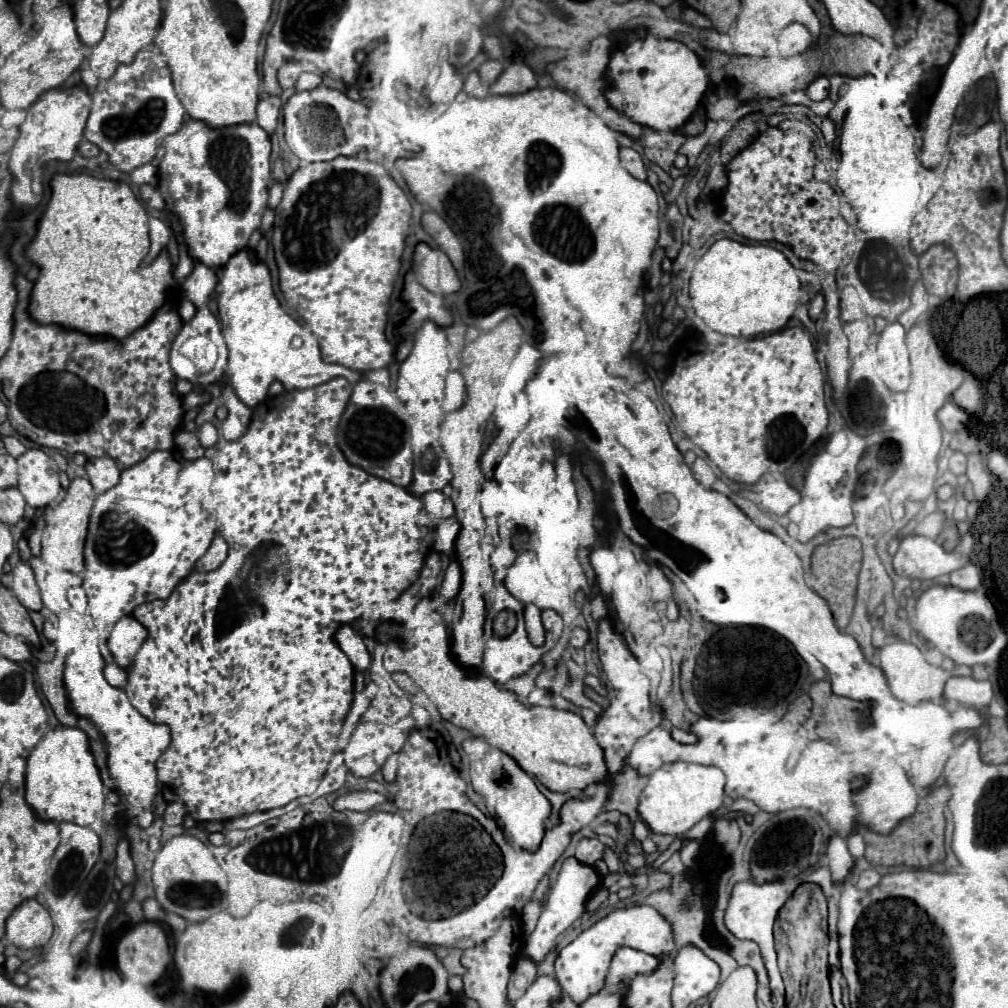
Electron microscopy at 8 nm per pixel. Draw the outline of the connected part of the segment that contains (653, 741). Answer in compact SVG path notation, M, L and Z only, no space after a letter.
M656 726L634 744L628 760L632 768L642 776L648 776L666 762L682 760L702 764L702 748L700 744L680 744L670 736L670 732Z

